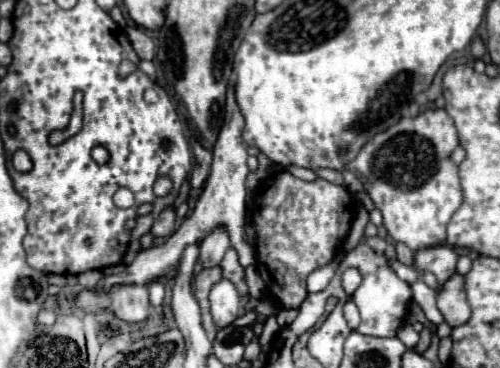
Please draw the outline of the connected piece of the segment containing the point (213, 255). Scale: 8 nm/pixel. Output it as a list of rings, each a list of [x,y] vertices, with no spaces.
[[[223,228],[211,232],[199,246],[199,262],[203,268],[217,266],[229,248],[229,236]]]

